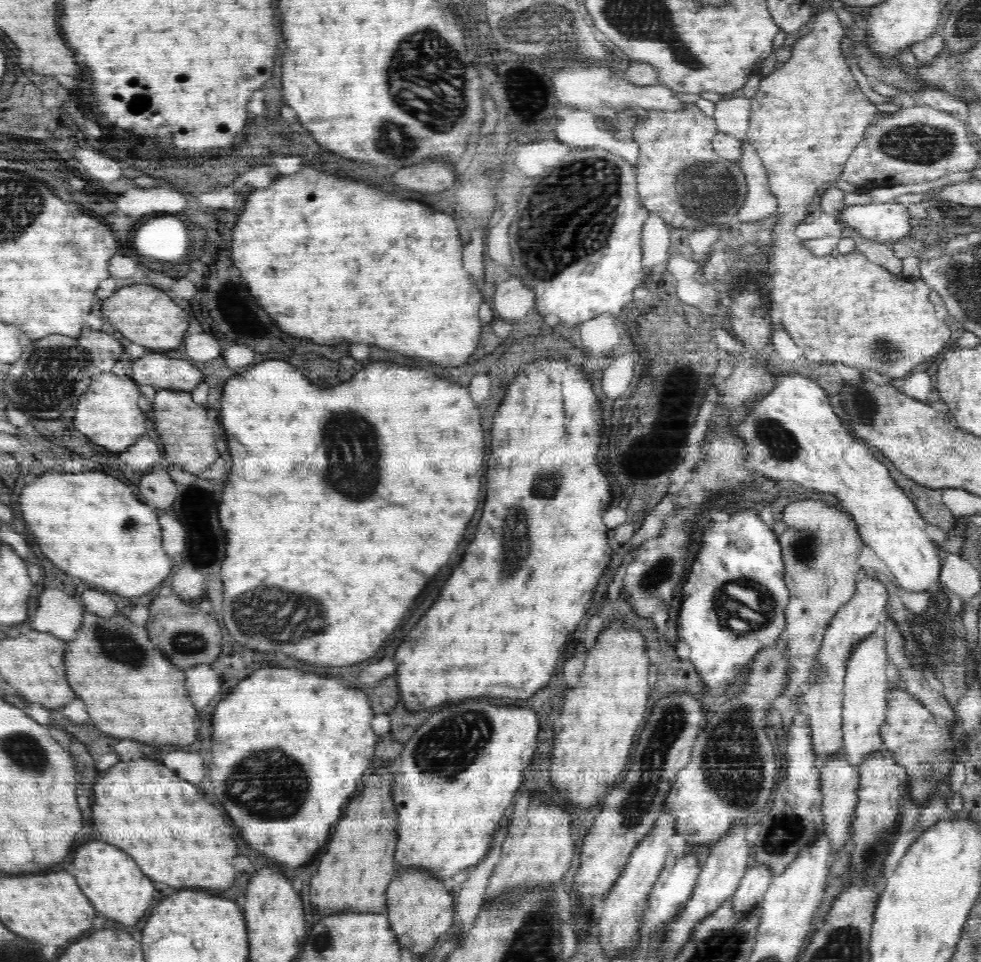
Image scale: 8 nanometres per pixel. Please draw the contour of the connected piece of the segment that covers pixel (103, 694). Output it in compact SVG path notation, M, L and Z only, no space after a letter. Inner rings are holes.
M84 610L78 638L65 644L68 644L68 650L63 650L66 652L63 660L66 662L68 684L88 706L88 714L98 730L114 738L130 738L150 746L188 746L196 742L198 730L194 726L194 718L202 713L188 700L184 686L186 677L180 668L170 664L165 655L161 652L156 654L156 648L152 646L146 630L136 628L136 624L130 620L130 614L122 614L122 610L114 610L114 614L94 614L94 610Z

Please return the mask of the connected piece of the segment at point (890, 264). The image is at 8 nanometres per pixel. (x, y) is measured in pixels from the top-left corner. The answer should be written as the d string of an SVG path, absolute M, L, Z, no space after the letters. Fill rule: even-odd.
M842 227L841 234L844 237L851 237L855 241L856 250L865 254L866 259L869 259L870 262L885 267L886 270L892 271L894 275L902 275L903 260L895 256L889 243L869 240L848 227Z

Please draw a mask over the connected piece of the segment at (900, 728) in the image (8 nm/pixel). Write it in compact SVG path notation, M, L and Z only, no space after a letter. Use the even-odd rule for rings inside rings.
M890 690L887 695L887 711L885 724L881 726L884 747L894 757L896 764L910 774L910 796L916 802L924 802L932 798L936 792L948 796L950 794L950 770L954 766L954 754L950 740L950 732L944 723L936 724L936 716L926 709L916 697L908 691Z

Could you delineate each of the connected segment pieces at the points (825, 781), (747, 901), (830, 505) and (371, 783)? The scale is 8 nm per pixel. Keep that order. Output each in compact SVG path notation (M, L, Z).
M842 750L836 754L833 760L826 761L825 764L823 762L818 763L818 767L821 774L819 776L819 788L822 791L822 808L820 810L825 826L824 834L828 834L827 842L832 842L830 848L838 850L851 837L851 834L848 834L848 828L851 827L857 807L859 773L856 772L855 768L851 768L850 764L847 764L843 758Z
M757 864L744 873L738 888L731 897L736 915L749 913L752 909L757 908L773 877L765 866L757 866Z
M832 499L799 500L787 504L780 512L781 521L785 524L785 531L779 534L781 553L785 566L785 585L789 590L789 601L785 610L785 664L788 668L788 682L781 694L790 700L794 696L802 696L804 689L810 684L810 674L817 663L817 654L822 646L823 636L830 621L837 610L845 605L857 589L856 575L861 567L858 565L858 556L864 548L858 527L850 517L843 513L841 508Z
M368 778L360 796L356 796L348 804L344 816L340 818L334 836L326 848L326 854L320 858L318 872L316 876L312 876L314 882L310 882L310 904L314 910L318 910L316 914L320 918L322 914L326 914L326 910L386 912L386 890L395 876L397 863L394 850L397 850L398 842L398 836L394 832L397 826L397 812L394 812L394 804L390 800L390 786L392 778Z

